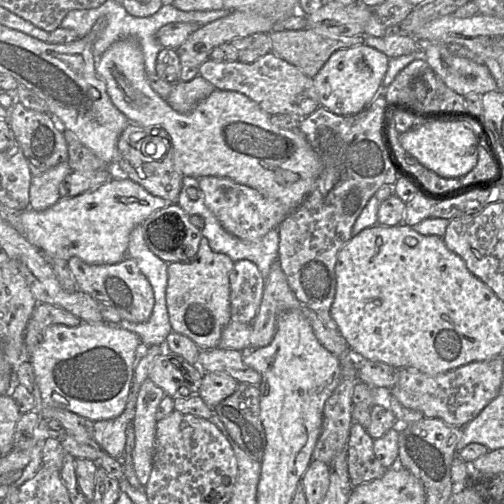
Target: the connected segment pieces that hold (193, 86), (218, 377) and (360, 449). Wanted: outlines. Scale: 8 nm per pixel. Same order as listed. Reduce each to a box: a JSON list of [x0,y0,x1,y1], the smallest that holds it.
[[166,74,216,113],[198,372,239,410],[347,422,387,487]]

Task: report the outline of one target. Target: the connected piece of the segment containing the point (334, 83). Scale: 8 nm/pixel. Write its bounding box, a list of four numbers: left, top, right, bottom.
[313,44,389,115]

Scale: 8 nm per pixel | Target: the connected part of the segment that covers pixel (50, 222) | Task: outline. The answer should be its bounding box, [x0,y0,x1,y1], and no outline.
[19,176,171,265]

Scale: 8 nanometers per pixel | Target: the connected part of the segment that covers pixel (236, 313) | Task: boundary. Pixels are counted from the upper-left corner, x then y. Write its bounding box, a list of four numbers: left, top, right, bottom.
[229,260,264,323]

